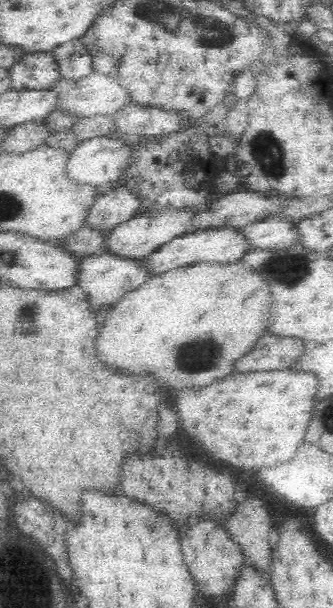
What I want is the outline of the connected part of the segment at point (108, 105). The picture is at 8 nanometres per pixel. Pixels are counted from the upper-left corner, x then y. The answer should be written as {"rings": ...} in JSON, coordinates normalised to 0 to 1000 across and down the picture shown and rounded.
{"rings":[[[279,122],[228,133],[186,130],[156,141],[174,151],[180,181],[207,181],[243,191],[330,188],[399,173],[396,155],[333,125]]]}

